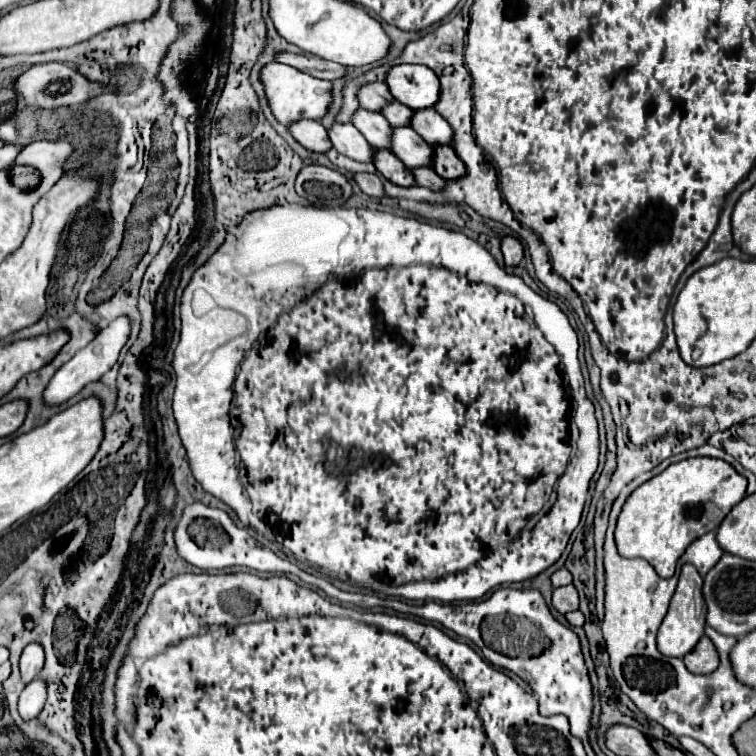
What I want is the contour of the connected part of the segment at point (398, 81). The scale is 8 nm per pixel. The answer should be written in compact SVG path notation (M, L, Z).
M399 64L391 68L387 74L387 86L395 100L411 110L433 108L441 94L435 72L421 64Z

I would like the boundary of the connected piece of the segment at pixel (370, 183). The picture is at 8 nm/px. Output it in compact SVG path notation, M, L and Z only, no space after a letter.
M357 174L355 180L357 180L357 184L361 186L361 190L367 196L371 196L371 198L383 198L383 196L387 196L377 174Z

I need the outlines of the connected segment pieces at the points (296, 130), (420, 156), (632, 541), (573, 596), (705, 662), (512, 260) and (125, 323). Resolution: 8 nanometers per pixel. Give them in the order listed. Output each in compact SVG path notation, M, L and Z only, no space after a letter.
M301 120L289 126L291 134L299 144L309 148L311 152L329 152L333 146L329 144L329 132L319 122L313 120Z
M413 128L393 130L393 152L407 168L433 168L433 146L429 146Z
M687 458L671 464L665 472L657 474L649 482L641 484L625 502L623 512L617 520L615 542L623 558L645 558L661 578L671 578L677 570L677 560L683 556L685 548L699 536L719 528L727 512L747 496L747 478L741 476L731 464L717 458Z
M573 584L563 586L563 588L555 588L553 590L553 606L561 614L579 610L579 594L577 594L577 588Z
M703 636L699 644L693 648L693 652L689 652L683 660L693 674L711 674L719 666L717 648L707 636Z
M503 238L501 240L501 250L503 250L503 256L505 256L505 264L507 266L519 266L521 260L523 260L523 246L517 238Z
M119 316L117 320L113 320L113 324L103 328L83 350L79 350L67 364L63 364L57 370L57 374L51 378L49 386L45 388L45 394L43 394L45 402L47 404L67 402L71 396L81 392L83 386L87 386L93 380L99 380L105 372L109 372L115 366L125 342L129 340L129 336L131 336L131 320L129 320L129 316Z

